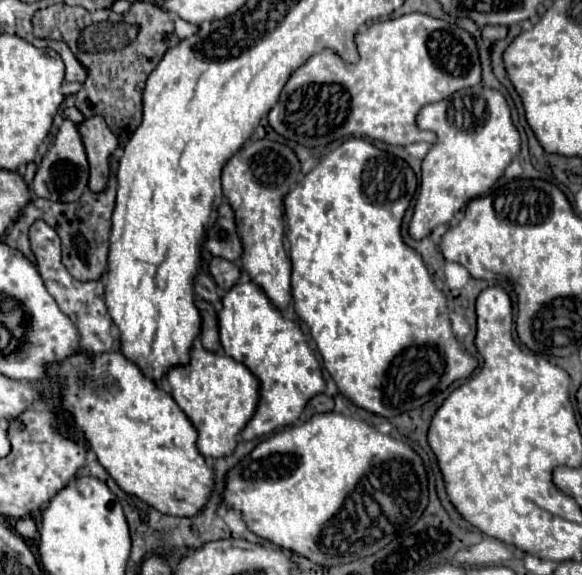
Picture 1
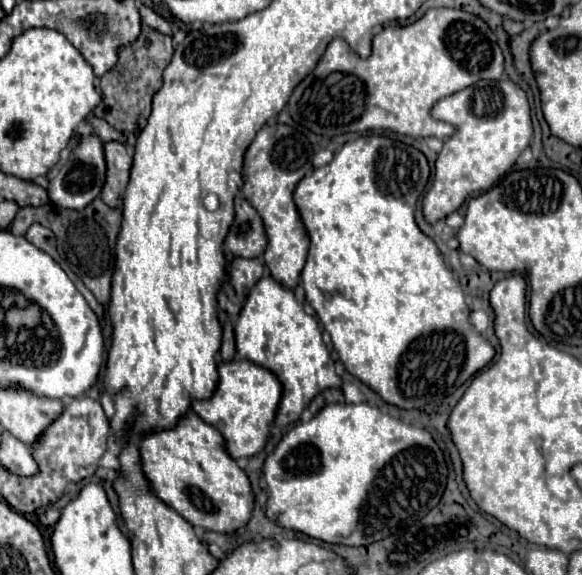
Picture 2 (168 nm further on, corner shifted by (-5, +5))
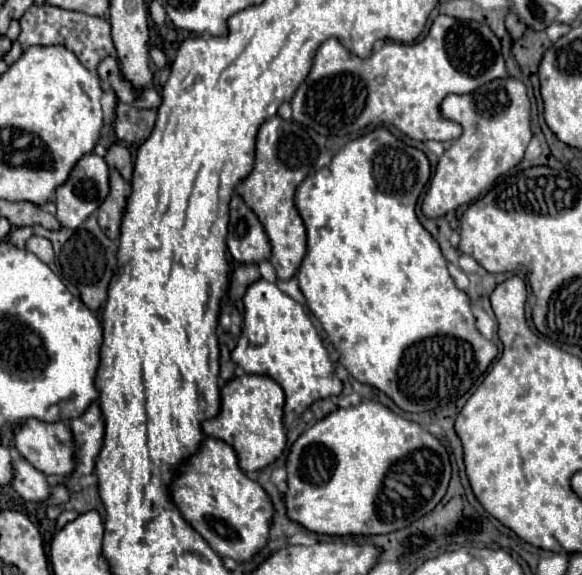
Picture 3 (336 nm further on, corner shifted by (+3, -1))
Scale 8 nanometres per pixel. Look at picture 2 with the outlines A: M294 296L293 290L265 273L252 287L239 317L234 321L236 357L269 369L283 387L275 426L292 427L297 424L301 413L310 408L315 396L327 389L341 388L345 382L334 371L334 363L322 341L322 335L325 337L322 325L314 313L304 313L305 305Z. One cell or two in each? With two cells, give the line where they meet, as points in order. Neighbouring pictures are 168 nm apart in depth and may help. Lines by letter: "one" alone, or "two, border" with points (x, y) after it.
A: one

